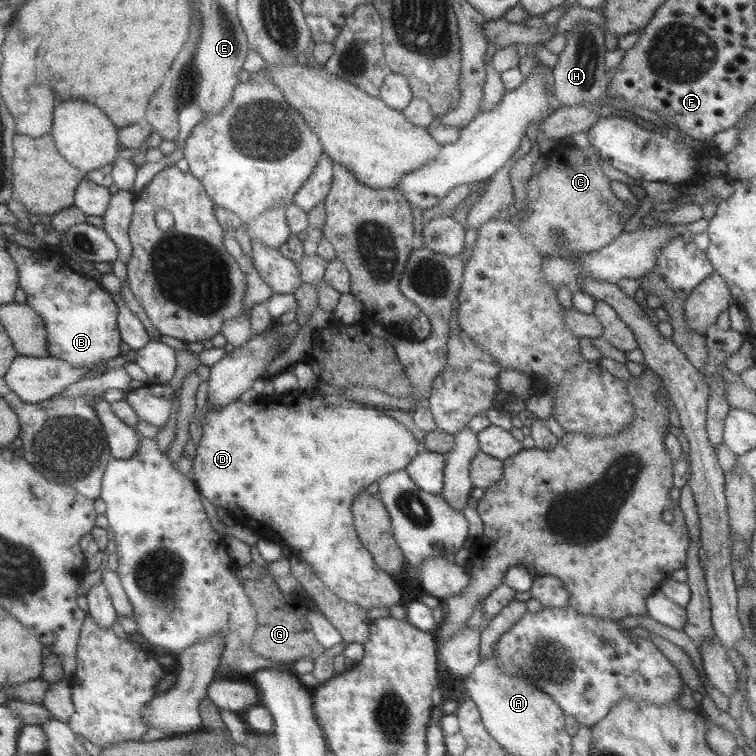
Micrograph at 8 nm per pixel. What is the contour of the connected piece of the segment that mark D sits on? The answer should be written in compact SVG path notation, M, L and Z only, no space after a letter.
M299 389L297 394L291 394L291 398L295 398L295 400L287 400L285 402L285 398L283 398L283 404L280 404L275 403L276 398L270 396L269 404L265 404L265 406L258 404L258 402L246 405L241 402L240 398L225 404L225 406L221 406L221 408L209 408L209 406L206 406L206 412L203 414L204 421L201 424L201 437L195 448L195 456L192 460L194 484L199 494L207 498L214 506L223 507L225 510L228 510L237 524L251 529L258 536L258 539L269 539L279 545L288 546L291 556L296 556L297 559L305 562L317 578L321 578L325 589L329 590L336 598L365 611L371 608L389 609L393 604L399 605L401 590L395 583L395 579L391 578L383 570L380 570L364 546L360 544L353 525L350 506L353 498L361 490L365 490L368 484L377 482L381 477L393 471L403 470L419 452L420 443L409 430L394 418L376 410L373 406L345 399L342 395L326 395L318 389L301 394L301 389Z

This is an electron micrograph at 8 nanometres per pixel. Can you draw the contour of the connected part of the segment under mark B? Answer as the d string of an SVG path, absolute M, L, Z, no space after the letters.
M9 244L6 248L7 252L13 258L15 266L17 266L17 282L18 287L25 294L24 303L31 306L45 328L47 334L47 352L53 358L61 358L65 362L69 362L71 366L93 366L97 362L109 360L119 355L119 342L121 342L119 331L117 331L117 305L111 299L111 295L105 289L101 289L97 282L93 282L91 278L79 276L75 271L67 266L59 266L55 268L49 256L39 256L22 245Z

